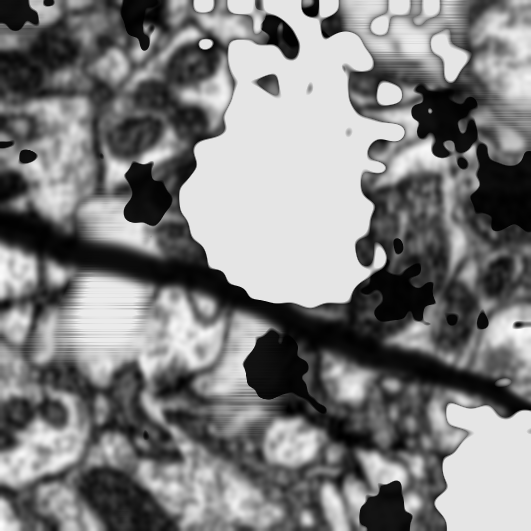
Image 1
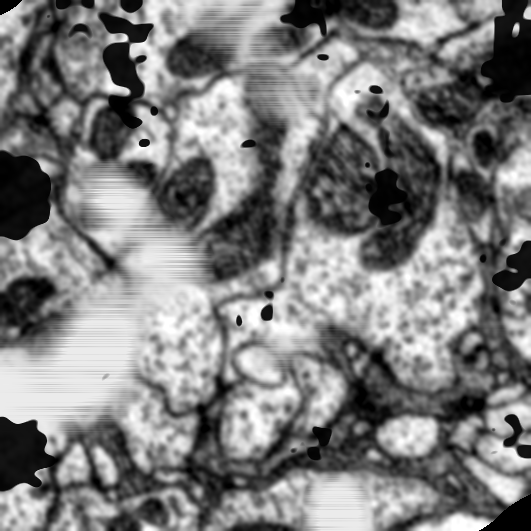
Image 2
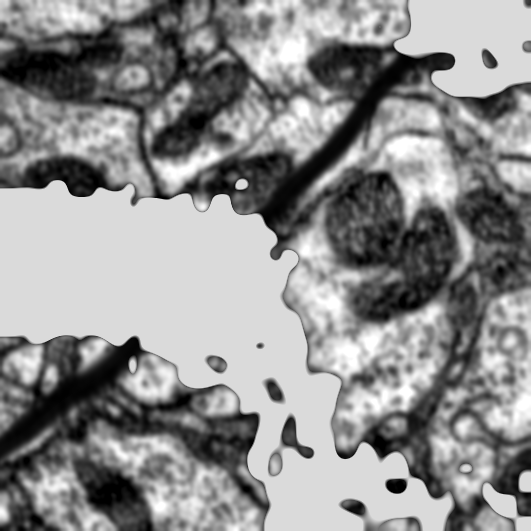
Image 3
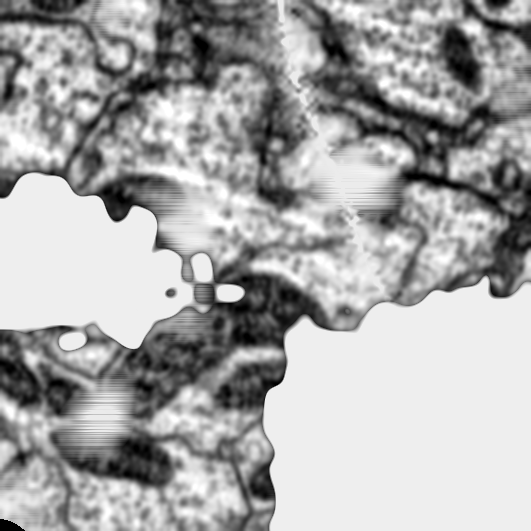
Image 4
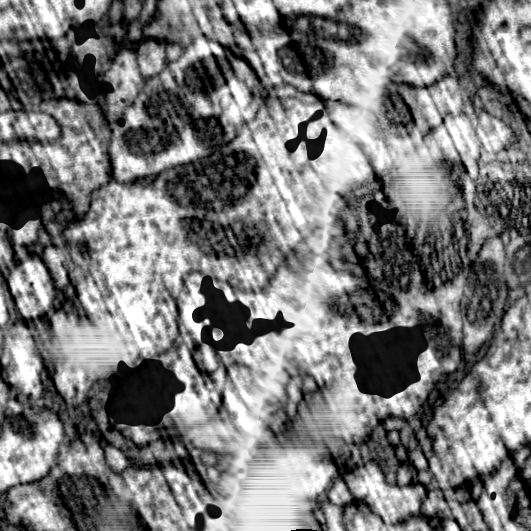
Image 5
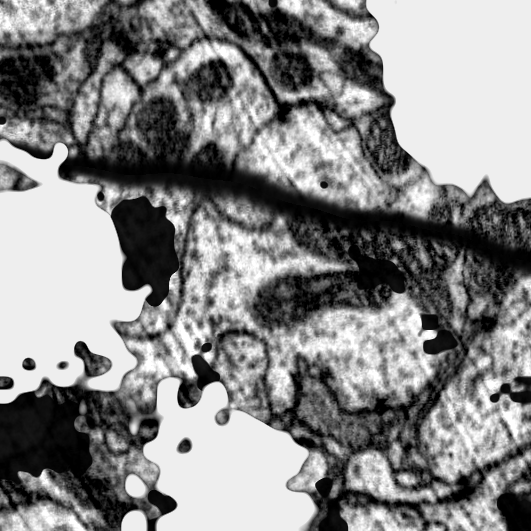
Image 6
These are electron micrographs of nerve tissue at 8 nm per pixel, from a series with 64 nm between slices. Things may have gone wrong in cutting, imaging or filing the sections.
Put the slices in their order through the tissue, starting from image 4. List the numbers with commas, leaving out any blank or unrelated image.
4, 3, 2, 1, 5, 6

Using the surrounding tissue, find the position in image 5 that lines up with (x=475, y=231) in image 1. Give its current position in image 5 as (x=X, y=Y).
(x=496, y=223)

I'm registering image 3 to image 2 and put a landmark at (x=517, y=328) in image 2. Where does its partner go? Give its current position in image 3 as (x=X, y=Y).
(x=436, y=441)

